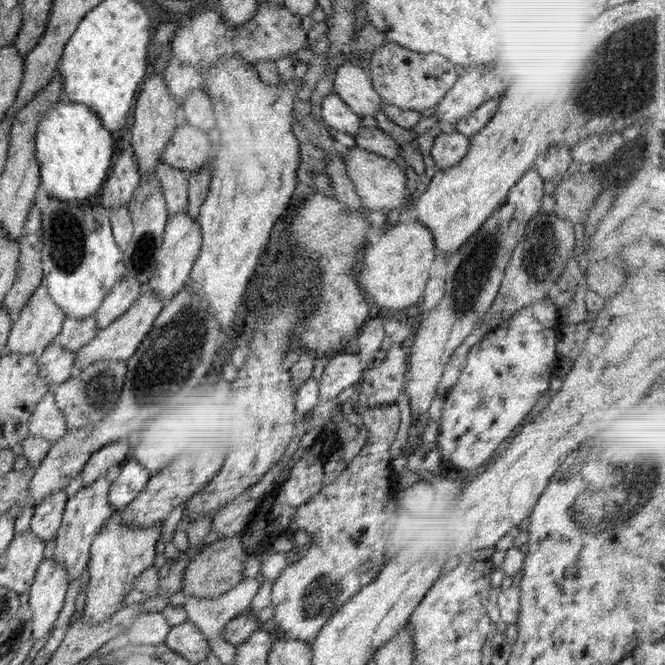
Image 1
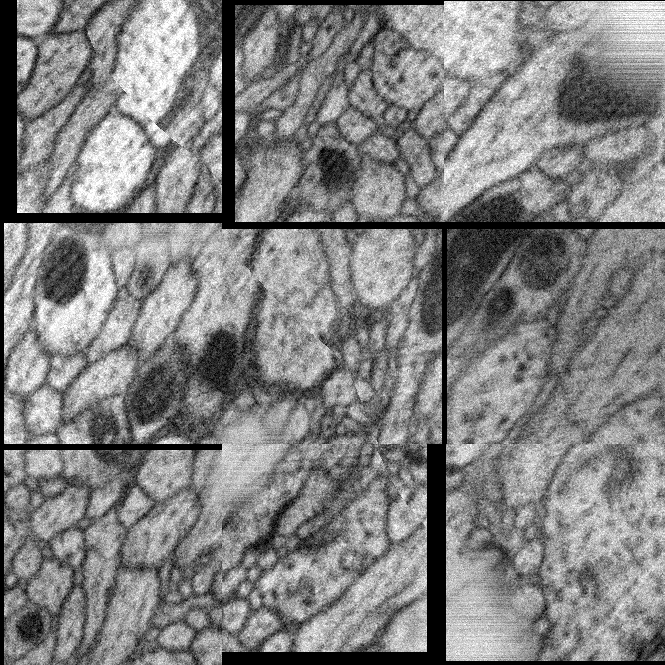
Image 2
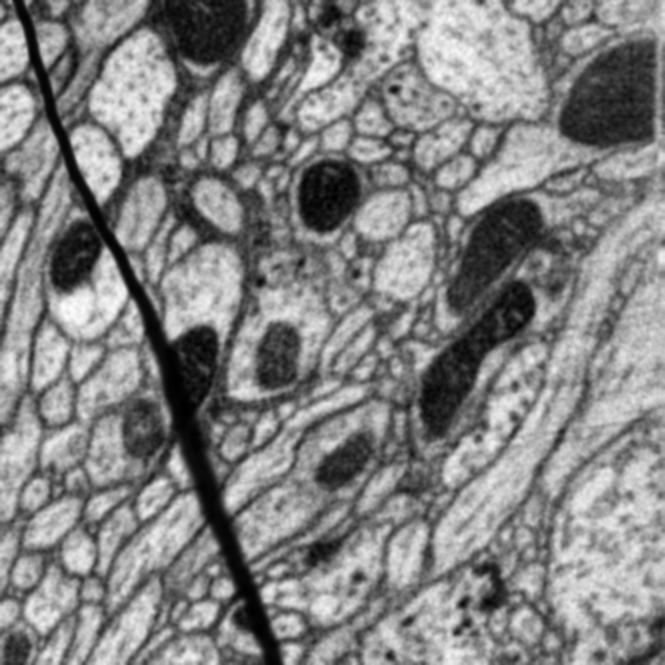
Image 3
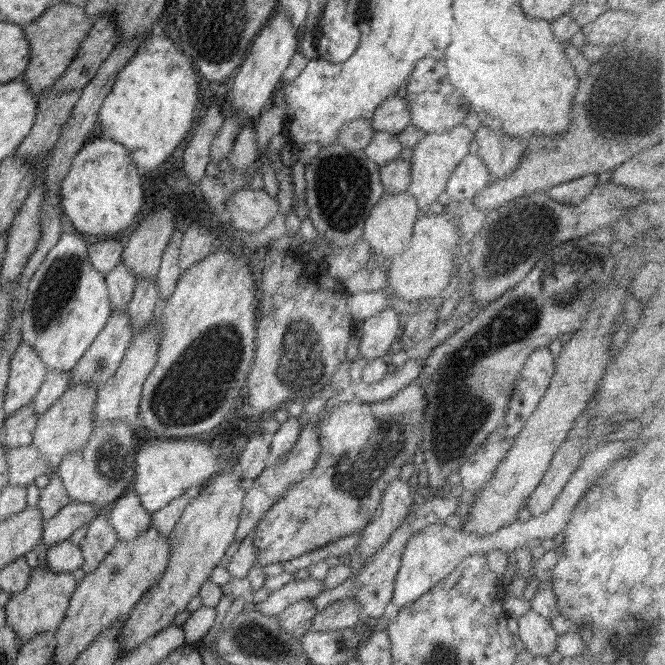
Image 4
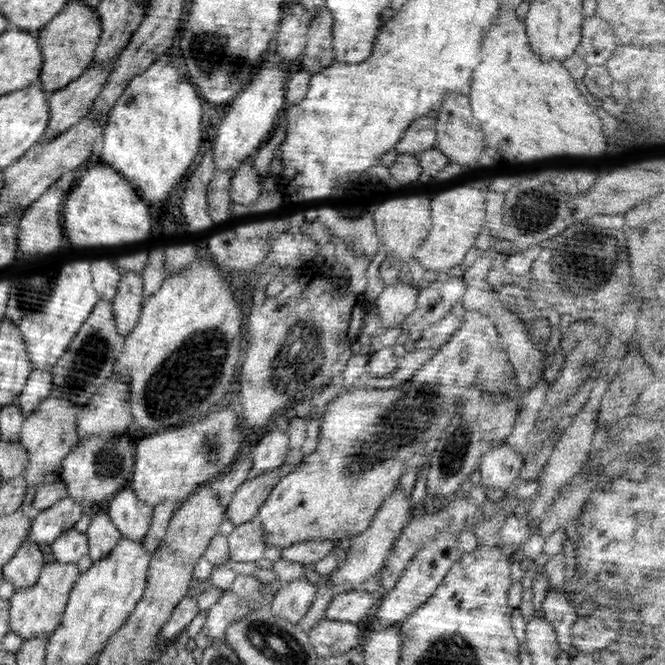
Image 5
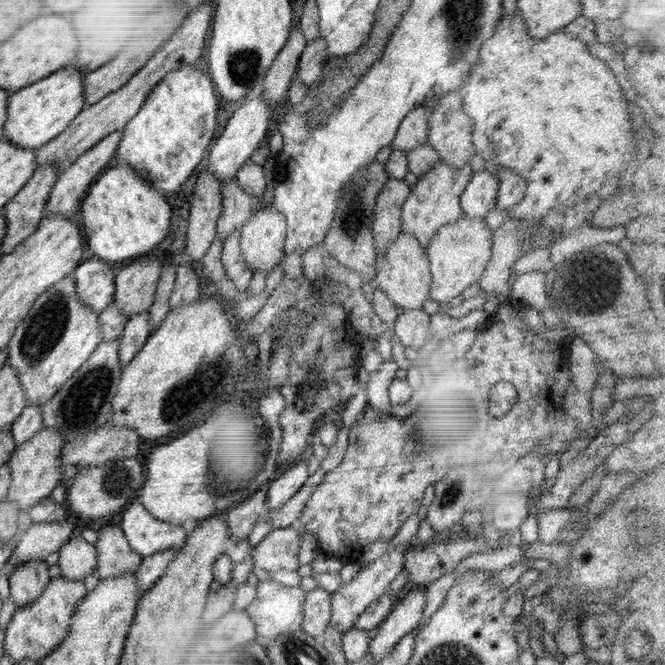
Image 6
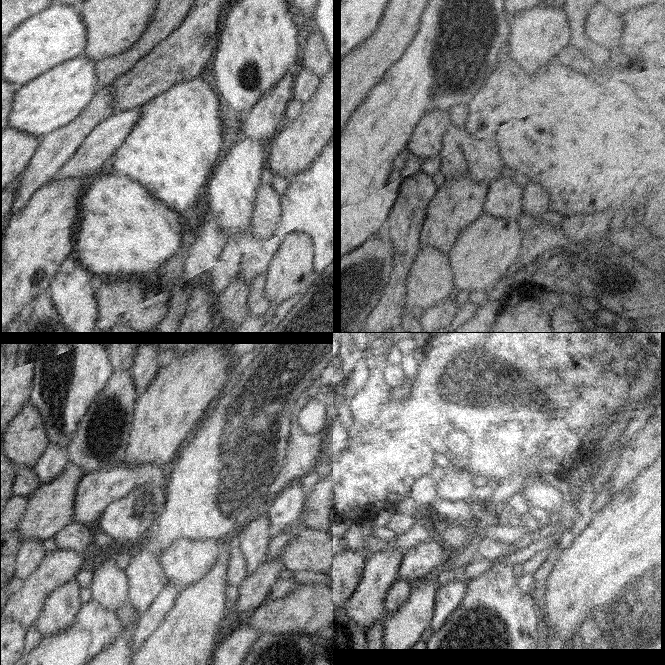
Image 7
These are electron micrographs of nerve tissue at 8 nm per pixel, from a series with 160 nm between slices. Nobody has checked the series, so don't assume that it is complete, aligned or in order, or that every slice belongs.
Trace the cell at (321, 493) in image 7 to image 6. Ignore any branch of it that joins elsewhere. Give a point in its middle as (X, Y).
(290, 515)

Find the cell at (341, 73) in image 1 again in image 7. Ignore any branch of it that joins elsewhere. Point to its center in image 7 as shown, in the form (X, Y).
(426, 140)

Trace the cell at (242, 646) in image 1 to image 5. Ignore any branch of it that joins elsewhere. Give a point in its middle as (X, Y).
(352, 606)

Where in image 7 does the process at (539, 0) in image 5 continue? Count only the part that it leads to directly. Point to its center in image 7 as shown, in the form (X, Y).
(536, 36)

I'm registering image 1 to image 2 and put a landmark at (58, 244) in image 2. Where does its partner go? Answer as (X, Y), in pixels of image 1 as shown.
(60, 232)

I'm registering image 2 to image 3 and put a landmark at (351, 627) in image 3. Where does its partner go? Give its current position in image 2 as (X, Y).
(358, 612)

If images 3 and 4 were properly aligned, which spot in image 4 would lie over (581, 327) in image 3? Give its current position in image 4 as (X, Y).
(587, 328)

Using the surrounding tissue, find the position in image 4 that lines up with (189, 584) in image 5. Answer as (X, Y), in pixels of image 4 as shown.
(201, 600)

